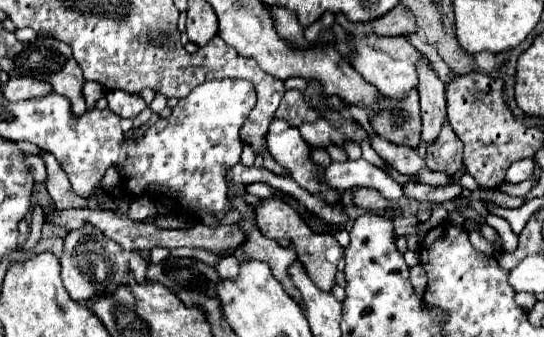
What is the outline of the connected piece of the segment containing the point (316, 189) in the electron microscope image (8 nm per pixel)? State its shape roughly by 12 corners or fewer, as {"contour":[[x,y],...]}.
{"contour":[[273,119],[267,147],[303,189],[337,203],[335,189],[319,183],[321,169],[299,129]]}

